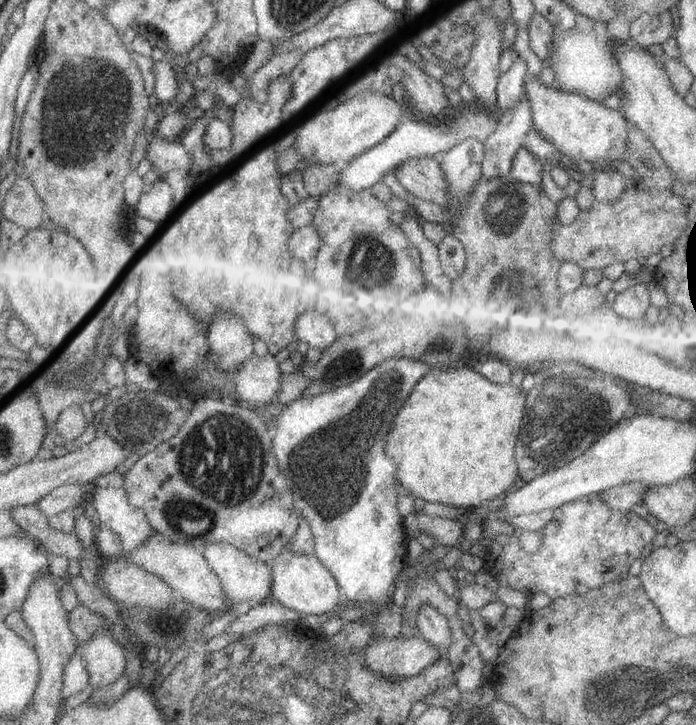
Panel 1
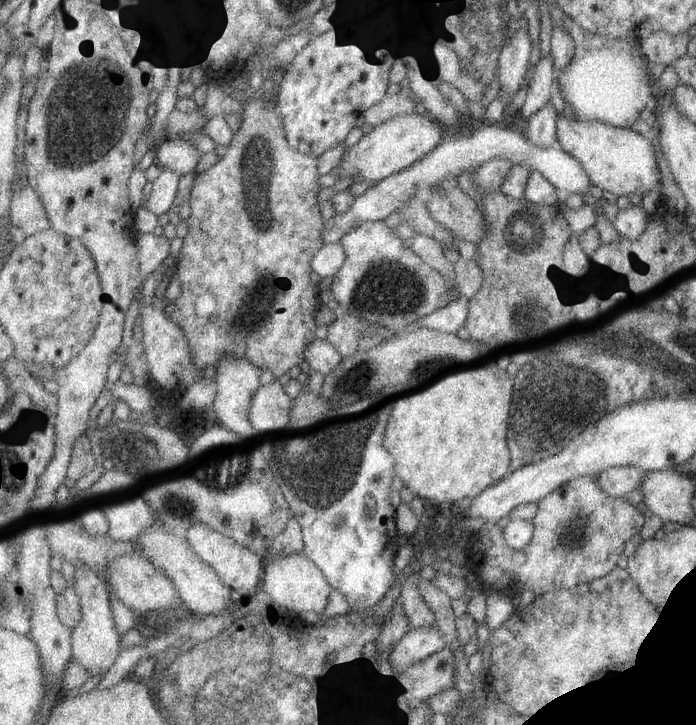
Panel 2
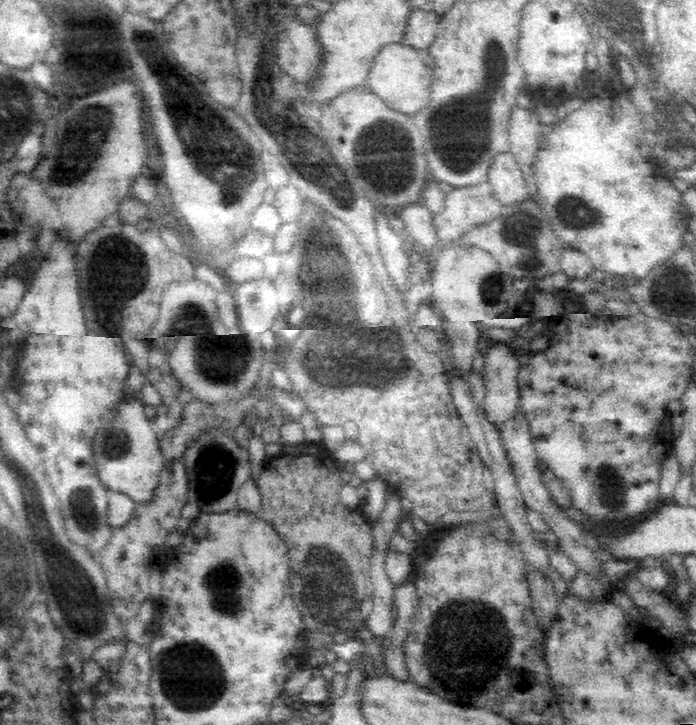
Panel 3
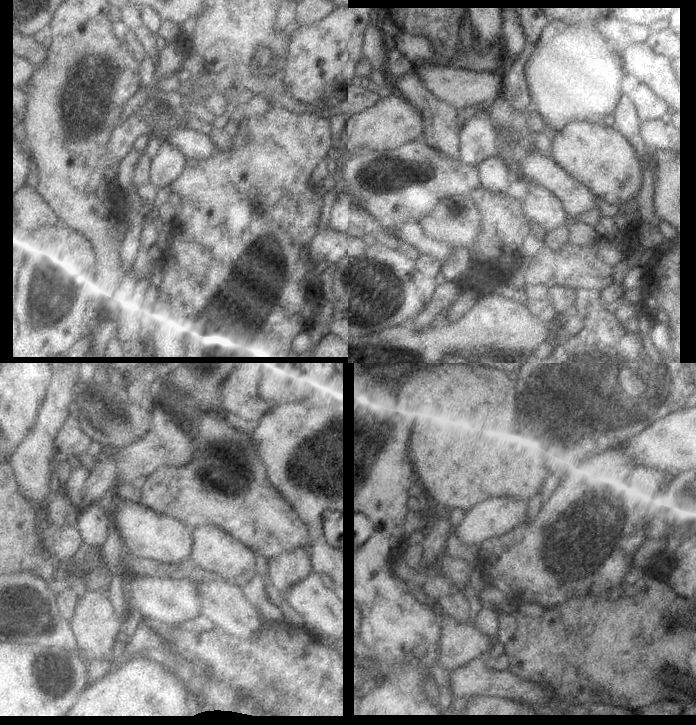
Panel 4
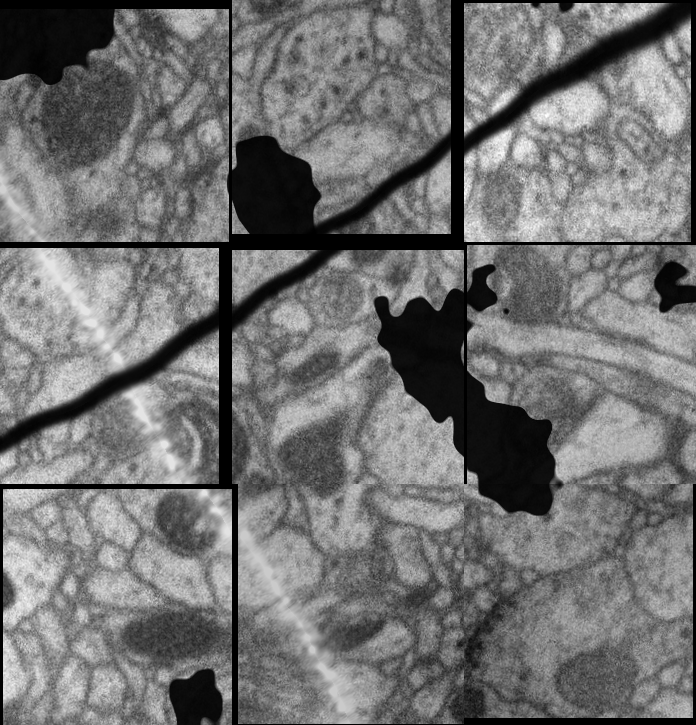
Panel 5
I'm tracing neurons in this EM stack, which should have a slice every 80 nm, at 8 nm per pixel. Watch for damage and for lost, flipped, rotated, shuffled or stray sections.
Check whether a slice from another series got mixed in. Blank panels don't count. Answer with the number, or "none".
3

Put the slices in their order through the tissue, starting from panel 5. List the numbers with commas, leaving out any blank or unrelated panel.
5, 1, 2, 4

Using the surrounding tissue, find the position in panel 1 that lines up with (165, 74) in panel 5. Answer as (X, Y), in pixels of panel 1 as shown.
(168, 75)

